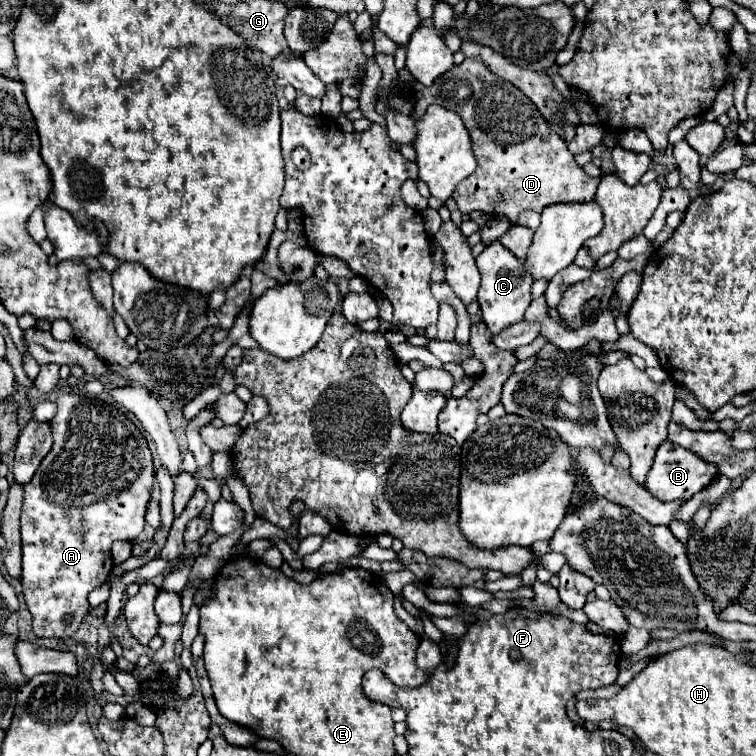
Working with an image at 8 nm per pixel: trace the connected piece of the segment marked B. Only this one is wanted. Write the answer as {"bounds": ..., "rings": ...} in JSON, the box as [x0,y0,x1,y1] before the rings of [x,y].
{"bounds":[645,440,717,502],"rings":[[[665,440],[655,456],[655,462],[647,474],[647,482],[645,488],[659,500],[669,502],[669,500],[689,500],[695,492],[703,490],[715,476],[717,476],[717,466],[703,460],[699,454],[695,454],[693,450],[681,448],[677,444],[673,444],[671,440]]]}

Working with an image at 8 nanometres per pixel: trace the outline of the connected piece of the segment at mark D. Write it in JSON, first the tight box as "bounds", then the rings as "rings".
{"bounds":[413,58,599,224],"rings":[[[465,58],[459,66],[445,72],[439,84],[431,84],[429,88],[423,84],[413,86],[413,120],[419,120],[429,104],[441,104],[453,112],[457,110],[471,134],[479,166],[453,192],[459,210],[463,214],[479,210],[491,216],[507,216],[515,224],[523,210],[541,212],[551,202],[591,200],[599,178],[593,180],[577,166],[565,142],[551,132],[539,110],[519,88],[499,78],[489,86],[485,84],[487,76],[493,74],[479,58]]]}

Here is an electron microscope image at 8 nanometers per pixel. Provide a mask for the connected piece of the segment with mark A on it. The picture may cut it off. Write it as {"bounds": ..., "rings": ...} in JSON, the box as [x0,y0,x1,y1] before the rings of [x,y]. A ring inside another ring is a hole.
{"bounds":[21,394,155,636],"rings":[[[59,394],[57,414],[49,422],[53,432],[53,448],[43,458],[33,480],[25,484],[21,510],[23,540],[23,574],[21,586],[27,608],[33,614],[35,636],[73,636],[85,614],[89,612],[87,596],[93,588],[107,582],[113,570],[111,544],[115,540],[133,542],[145,526],[145,512],[155,484],[151,450],[139,428],[115,406],[79,394]],[[71,618],[71,624],[65,622]]]}

